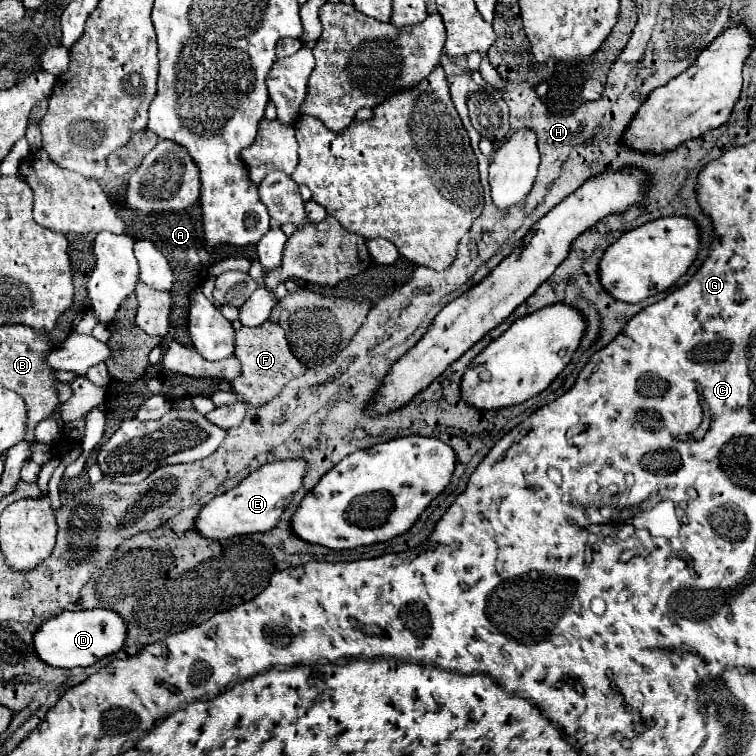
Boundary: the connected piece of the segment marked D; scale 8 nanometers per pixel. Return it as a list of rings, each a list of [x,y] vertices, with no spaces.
[[[92,608],[92,610],[76,610],[62,612],[56,618],[46,620],[34,636],[34,648],[40,660],[56,668],[76,668],[76,666],[92,666],[104,656],[116,654],[124,648],[128,638],[126,620],[120,618],[114,610],[108,608]]]

